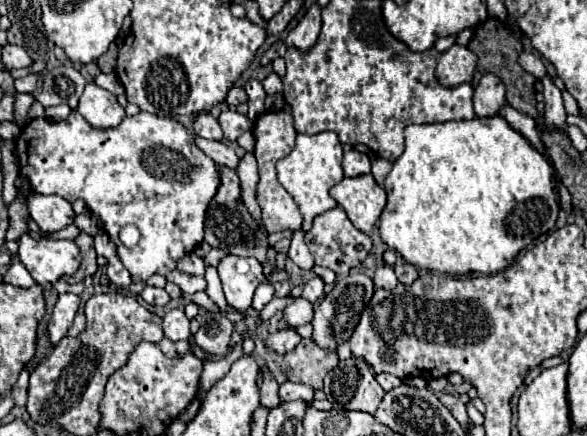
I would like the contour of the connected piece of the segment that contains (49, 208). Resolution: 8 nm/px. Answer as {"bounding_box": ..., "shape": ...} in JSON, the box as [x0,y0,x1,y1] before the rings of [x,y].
{"bounding_box":[27,194,75,232],"shape":[[[29,194],[27,200],[29,216],[39,224],[45,232],[63,230],[65,226],[73,224],[75,212],[69,200],[61,196],[43,196],[43,194]]]}

